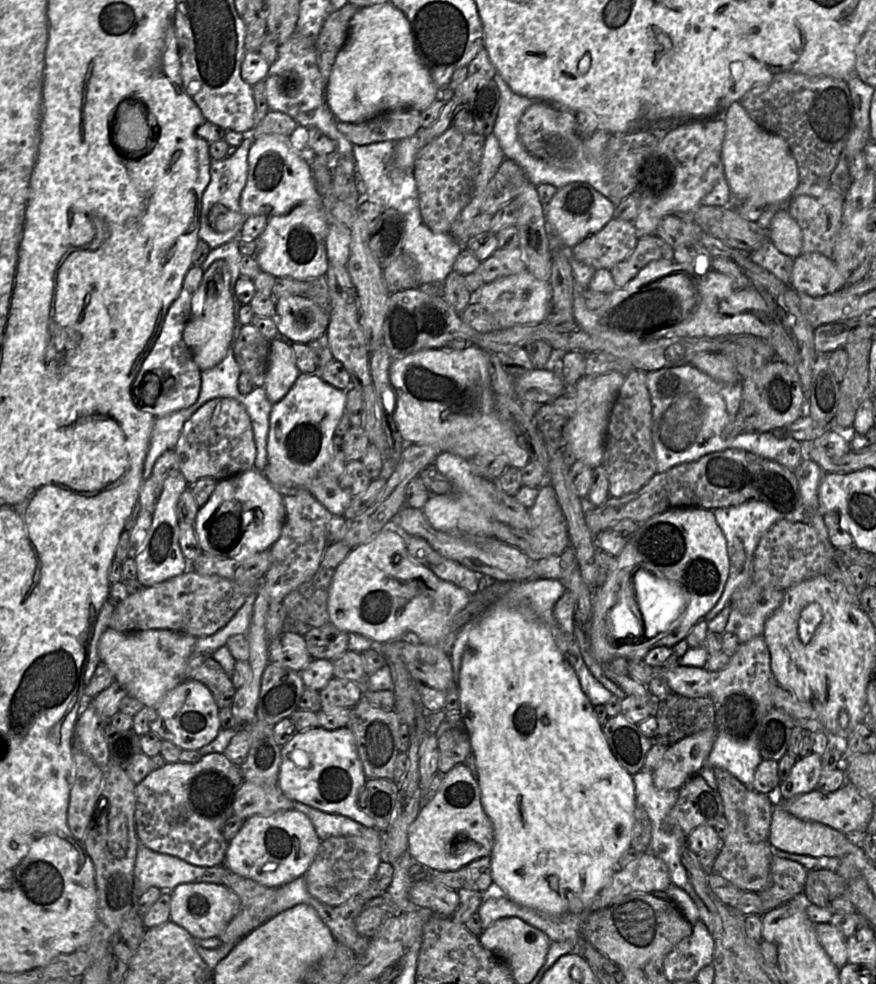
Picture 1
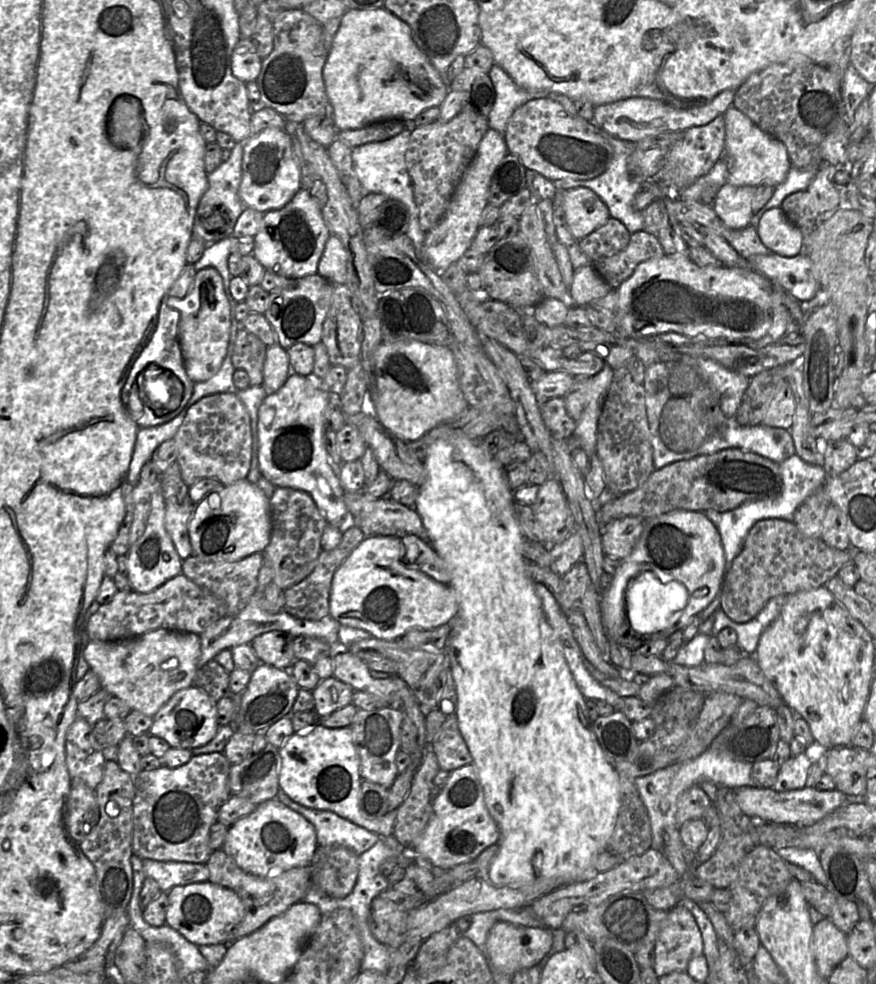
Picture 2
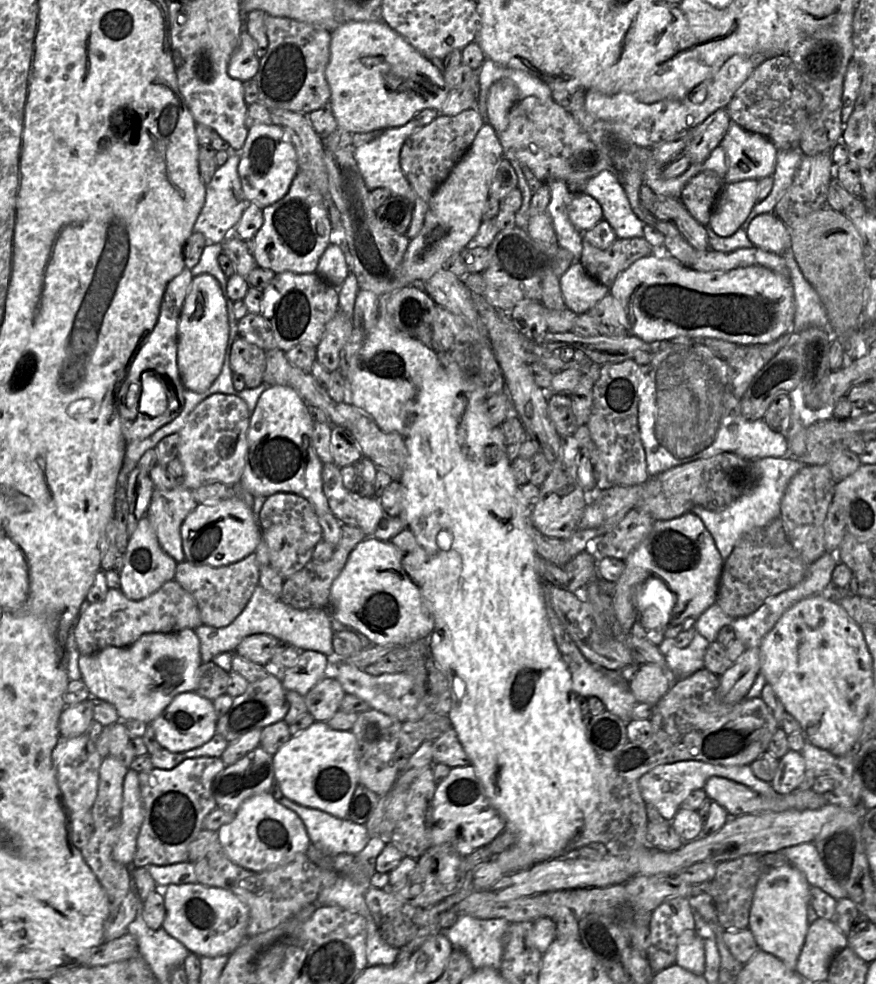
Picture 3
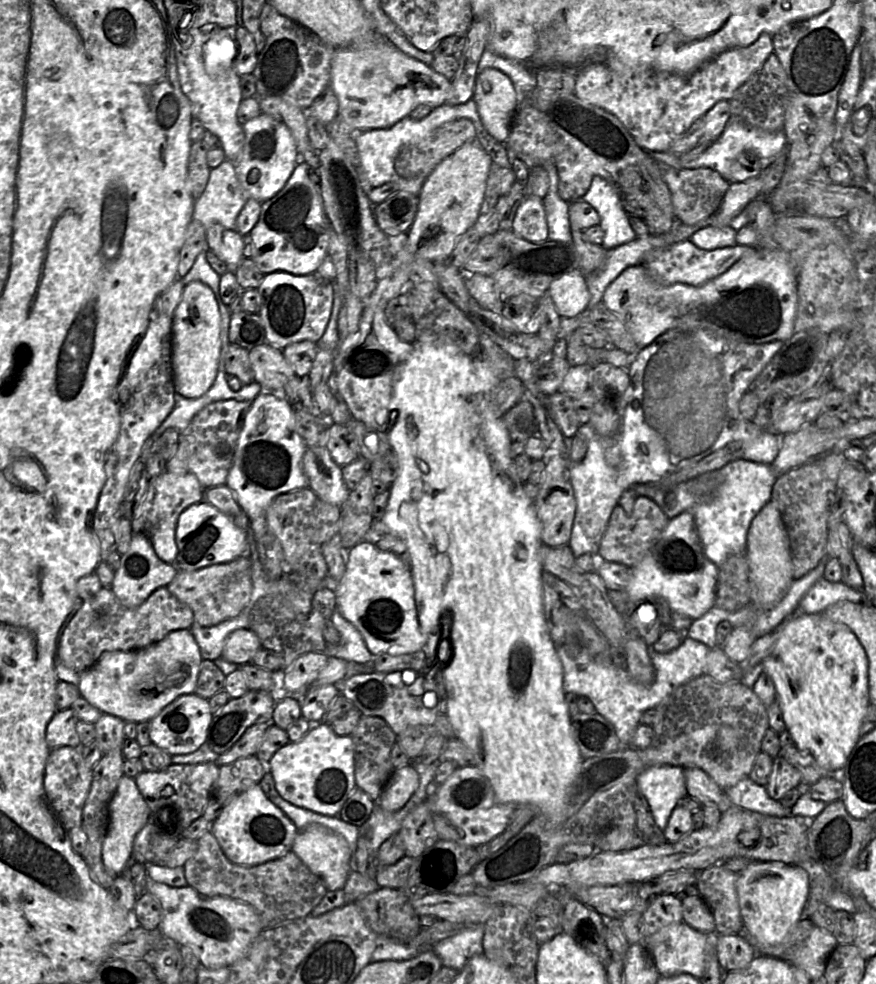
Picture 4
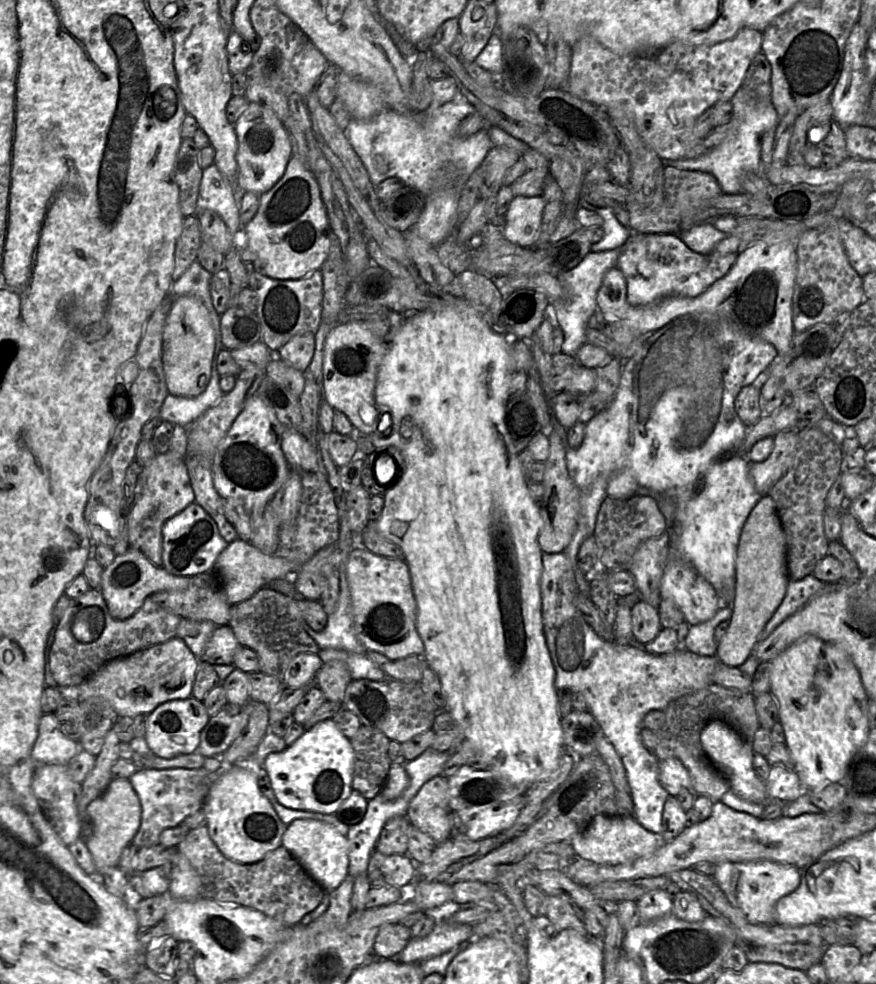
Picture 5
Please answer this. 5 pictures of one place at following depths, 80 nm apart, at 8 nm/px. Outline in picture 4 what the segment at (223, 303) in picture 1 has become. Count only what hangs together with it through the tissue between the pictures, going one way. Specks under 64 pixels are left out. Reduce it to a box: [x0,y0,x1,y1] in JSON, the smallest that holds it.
[172,281,221,398]

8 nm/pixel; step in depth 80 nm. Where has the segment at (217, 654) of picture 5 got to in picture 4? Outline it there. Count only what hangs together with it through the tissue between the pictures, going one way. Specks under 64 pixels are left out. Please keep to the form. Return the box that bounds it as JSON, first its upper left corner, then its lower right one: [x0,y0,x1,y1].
[221,629,261,665]

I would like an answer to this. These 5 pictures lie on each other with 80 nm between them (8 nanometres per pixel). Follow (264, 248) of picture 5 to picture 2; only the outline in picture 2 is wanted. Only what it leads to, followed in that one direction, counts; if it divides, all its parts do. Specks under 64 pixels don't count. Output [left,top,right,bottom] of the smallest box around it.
[252,188,330,278]

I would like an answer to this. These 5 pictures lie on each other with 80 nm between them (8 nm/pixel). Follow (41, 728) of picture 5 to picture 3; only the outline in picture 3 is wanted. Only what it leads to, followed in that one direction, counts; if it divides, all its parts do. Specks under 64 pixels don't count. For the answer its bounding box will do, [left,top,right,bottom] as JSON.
[59,698,96,738]

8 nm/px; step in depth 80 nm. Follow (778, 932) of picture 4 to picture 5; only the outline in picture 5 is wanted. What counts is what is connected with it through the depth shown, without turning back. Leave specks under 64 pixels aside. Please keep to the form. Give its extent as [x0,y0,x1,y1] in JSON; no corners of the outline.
[712,861,801,925]

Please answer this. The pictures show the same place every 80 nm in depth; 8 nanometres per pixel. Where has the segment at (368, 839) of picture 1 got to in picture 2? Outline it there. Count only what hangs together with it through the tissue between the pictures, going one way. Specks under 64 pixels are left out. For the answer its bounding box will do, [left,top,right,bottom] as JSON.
[311,846,358,898]

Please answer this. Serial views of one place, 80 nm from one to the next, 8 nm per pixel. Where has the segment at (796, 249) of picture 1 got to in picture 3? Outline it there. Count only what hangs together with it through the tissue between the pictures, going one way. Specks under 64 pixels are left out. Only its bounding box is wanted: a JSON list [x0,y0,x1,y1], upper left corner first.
[746,211,790,254]

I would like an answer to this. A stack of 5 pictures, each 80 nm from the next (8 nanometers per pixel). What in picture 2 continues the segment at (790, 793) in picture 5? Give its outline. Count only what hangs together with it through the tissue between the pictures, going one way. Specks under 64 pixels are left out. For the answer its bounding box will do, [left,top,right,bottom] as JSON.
[773,752,814,792]

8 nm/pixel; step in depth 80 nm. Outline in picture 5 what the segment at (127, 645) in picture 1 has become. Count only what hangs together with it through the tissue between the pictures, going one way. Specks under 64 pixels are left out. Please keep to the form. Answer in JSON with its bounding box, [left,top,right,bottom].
[69,636,199,718]

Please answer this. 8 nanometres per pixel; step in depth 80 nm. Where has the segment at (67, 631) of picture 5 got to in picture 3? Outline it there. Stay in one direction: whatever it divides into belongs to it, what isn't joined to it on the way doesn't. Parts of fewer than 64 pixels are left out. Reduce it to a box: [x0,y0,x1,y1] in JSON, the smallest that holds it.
[73,579,201,655]

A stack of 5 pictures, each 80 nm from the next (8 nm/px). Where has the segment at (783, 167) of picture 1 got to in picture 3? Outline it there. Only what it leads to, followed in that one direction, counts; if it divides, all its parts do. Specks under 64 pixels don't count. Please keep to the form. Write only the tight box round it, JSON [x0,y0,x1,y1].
[722,118,779,182]

